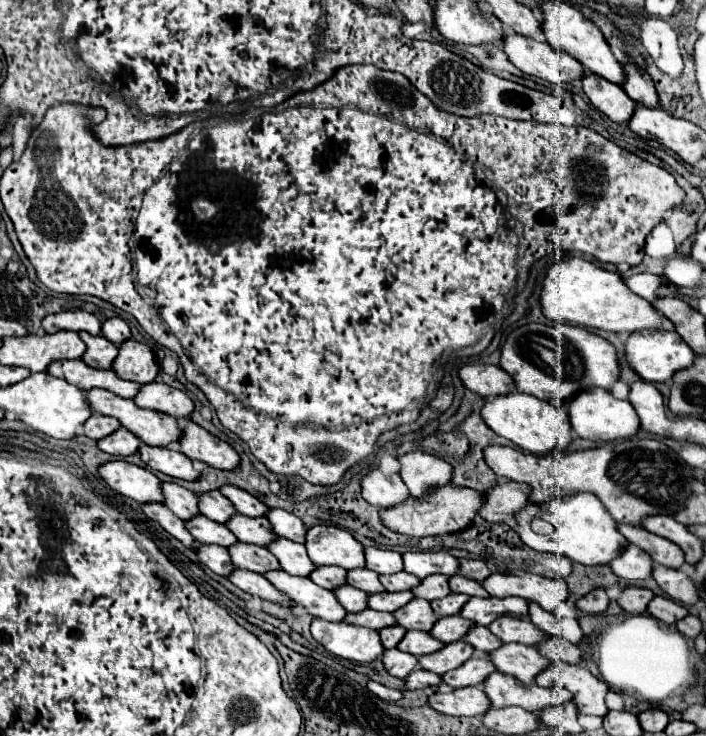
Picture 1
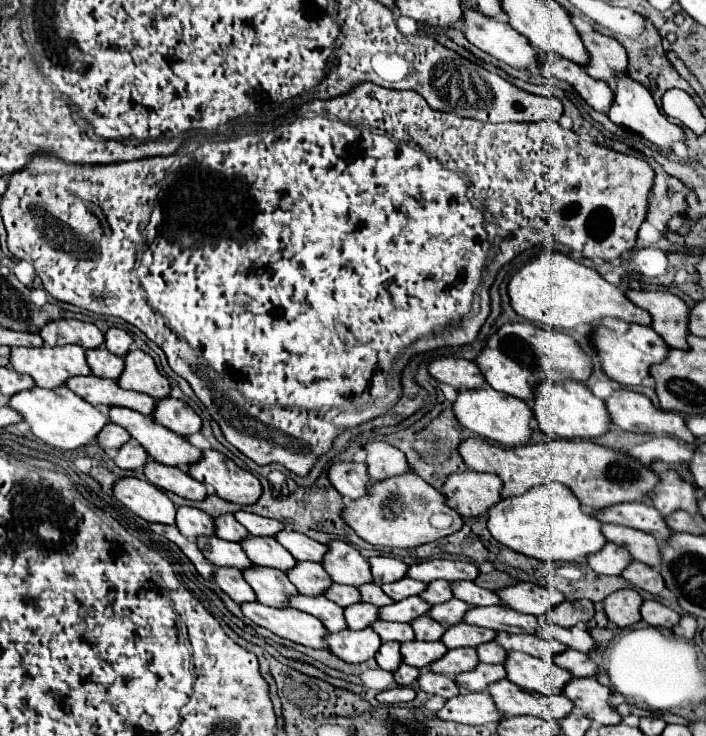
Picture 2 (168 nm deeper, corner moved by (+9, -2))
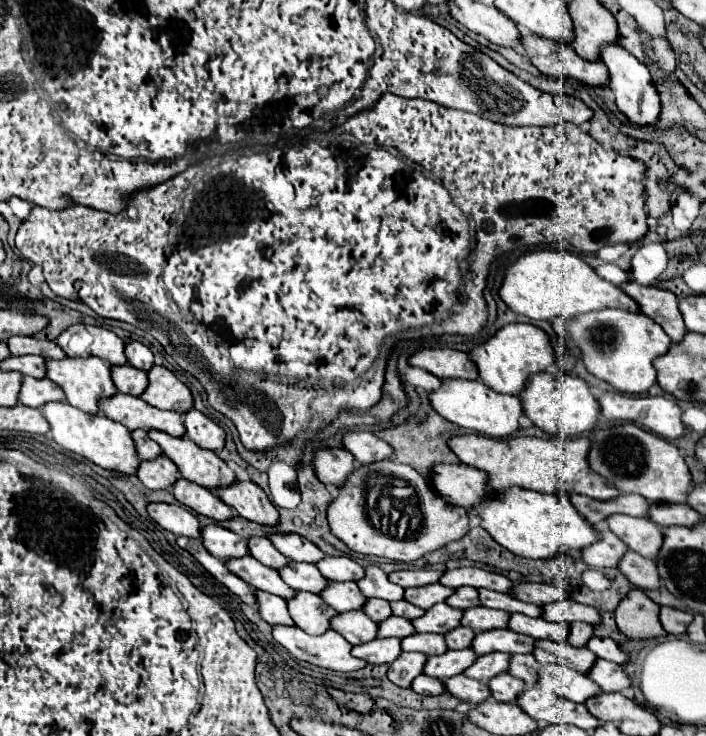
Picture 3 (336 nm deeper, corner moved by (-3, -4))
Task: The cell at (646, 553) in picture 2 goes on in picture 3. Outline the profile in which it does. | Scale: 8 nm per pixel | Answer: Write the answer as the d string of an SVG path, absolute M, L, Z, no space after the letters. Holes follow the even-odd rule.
M612 514L608 518L610 530L634 552L646 558L656 558L662 542L662 530L648 518L634 518L626 514Z

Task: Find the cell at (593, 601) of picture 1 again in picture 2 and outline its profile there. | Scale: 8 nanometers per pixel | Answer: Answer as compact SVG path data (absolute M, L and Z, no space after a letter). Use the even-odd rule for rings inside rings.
M576 600L576 602L562 602L560 606L552 608L546 618L552 624L570 628L578 622L588 622L594 616L594 604L590 600Z

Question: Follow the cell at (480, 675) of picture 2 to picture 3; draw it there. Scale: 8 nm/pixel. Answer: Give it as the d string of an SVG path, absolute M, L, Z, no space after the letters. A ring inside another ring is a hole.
M498 674L488 682L492 686L492 696L498 702L516 702L516 698L526 690L526 684L510 674Z

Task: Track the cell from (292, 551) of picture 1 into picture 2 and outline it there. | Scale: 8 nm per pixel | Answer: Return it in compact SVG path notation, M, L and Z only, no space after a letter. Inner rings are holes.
M298 560L294 568L286 570L286 576L300 594L308 594L308 596L324 594L324 588L328 588L328 584L332 584L332 580L324 572L322 564L316 564L316 562Z

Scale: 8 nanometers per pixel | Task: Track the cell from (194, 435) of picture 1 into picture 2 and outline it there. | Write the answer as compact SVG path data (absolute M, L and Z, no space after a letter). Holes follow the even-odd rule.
M202 450L202 458L188 464L188 474L210 484L220 498L236 504L252 504L262 494L258 478L238 468L218 450Z

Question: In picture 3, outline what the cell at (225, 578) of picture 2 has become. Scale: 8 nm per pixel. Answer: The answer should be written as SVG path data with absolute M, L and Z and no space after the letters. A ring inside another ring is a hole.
M256 590L256 596L258 596L258 610L268 624L294 626L294 620L288 614L288 604L282 598L276 598L274 594L264 594L258 590Z

